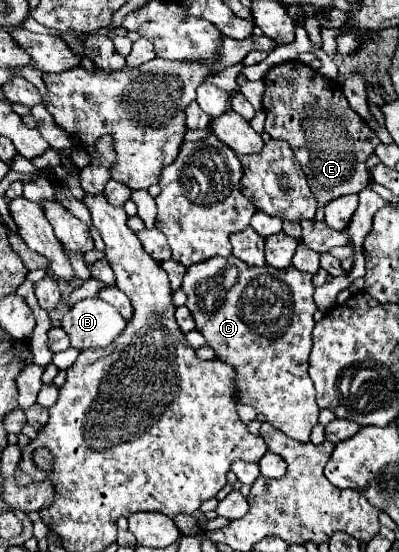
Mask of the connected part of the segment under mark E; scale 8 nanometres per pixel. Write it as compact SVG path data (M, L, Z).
M287 61L281 65L275 65L265 75L265 97L263 97L263 111L267 115L265 131L273 139L287 141L289 147L295 153L295 159L301 163L309 187L321 207L325 207L329 201L347 195L347 193L359 193L369 179L369 173L365 169L365 161L369 155L373 155L375 147L381 143L377 133L369 129L369 125L349 107L345 101L341 87L337 81L329 81L321 77L317 71L313 71L309 65L303 65L301 61Z

